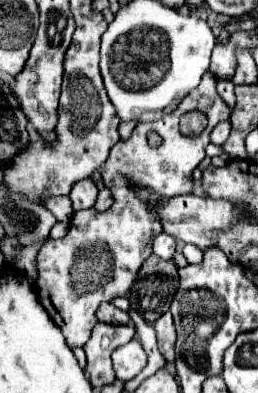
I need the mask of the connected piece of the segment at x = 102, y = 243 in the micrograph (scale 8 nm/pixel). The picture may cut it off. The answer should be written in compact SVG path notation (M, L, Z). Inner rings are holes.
M204 74L200 86L192 90L180 106L156 122L136 124L128 140L120 140L112 146L108 160L102 166L102 180L114 196L114 204L106 212L96 212L94 208L74 212L70 222L70 232L60 240L48 240L38 254L38 298L46 312L52 316L56 326L60 326L66 342L74 346L84 346L96 324L96 310L100 302L110 302L114 296L126 296L138 268L152 254L152 238L162 232L160 216L156 208L146 200L136 198L134 186L144 186L158 196L174 198L192 194L194 168L204 160L204 148L210 144L212 128L230 118L230 108L216 92L216 78ZM200 110L210 116L210 124L200 136L180 134L178 122L184 112ZM154 130L162 136L158 148L148 146L146 134ZM104 250L112 258L104 258Z

